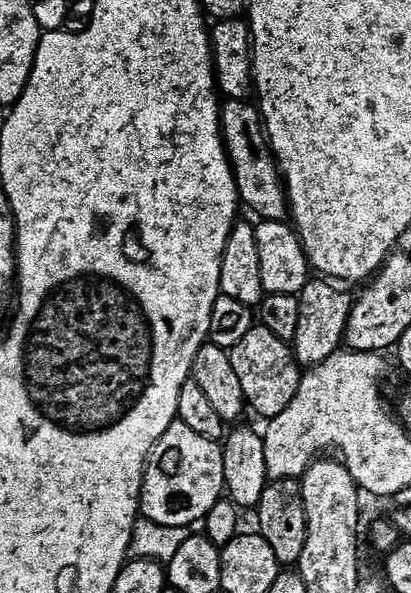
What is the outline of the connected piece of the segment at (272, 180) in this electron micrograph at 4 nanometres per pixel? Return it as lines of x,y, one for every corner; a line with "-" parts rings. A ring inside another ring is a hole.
226,98
219,105
218,119
222,125
222,141
226,144
226,155
230,158
241,205
251,206
259,219
285,219
288,214
286,187
278,172
278,161
274,159
270,141
266,138
266,129
262,127
262,115
258,113
257,105
245,98

